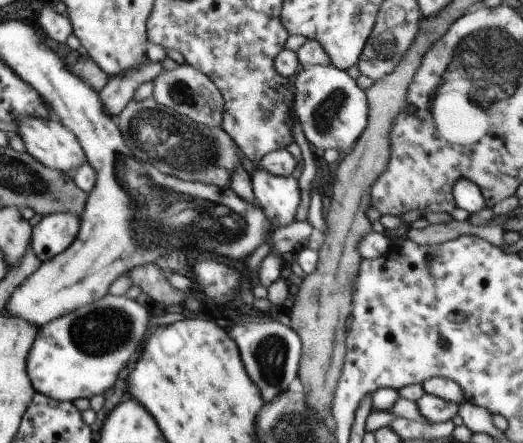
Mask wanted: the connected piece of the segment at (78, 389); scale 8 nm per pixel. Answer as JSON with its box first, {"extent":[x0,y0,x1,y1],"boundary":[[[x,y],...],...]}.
{"extent":[27,293,148,402],"boundary":[[[109,293],[98,301],[76,308],[54,321],[46,323],[39,328],[39,335],[27,359],[27,371],[35,391],[61,402],[73,402],[78,397],[82,397],[82,399],[86,397],[90,400],[90,397],[104,393],[108,387],[112,387],[116,383],[120,369],[136,353],[138,345],[144,339],[146,323],[148,323],[148,311],[142,305],[138,305],[136,300],[128,298],[126,294],[111,295]]]}

